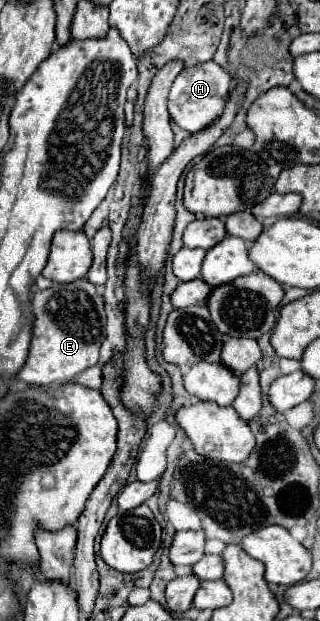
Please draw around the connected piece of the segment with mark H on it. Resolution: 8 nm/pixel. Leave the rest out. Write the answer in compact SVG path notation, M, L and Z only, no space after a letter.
M205 61L201 65L185 67L171 85L167 97L167 111L181 129L195 133L201 127L207 127L221 117L229 91L231 91L231 75L223 71L215 61Z

